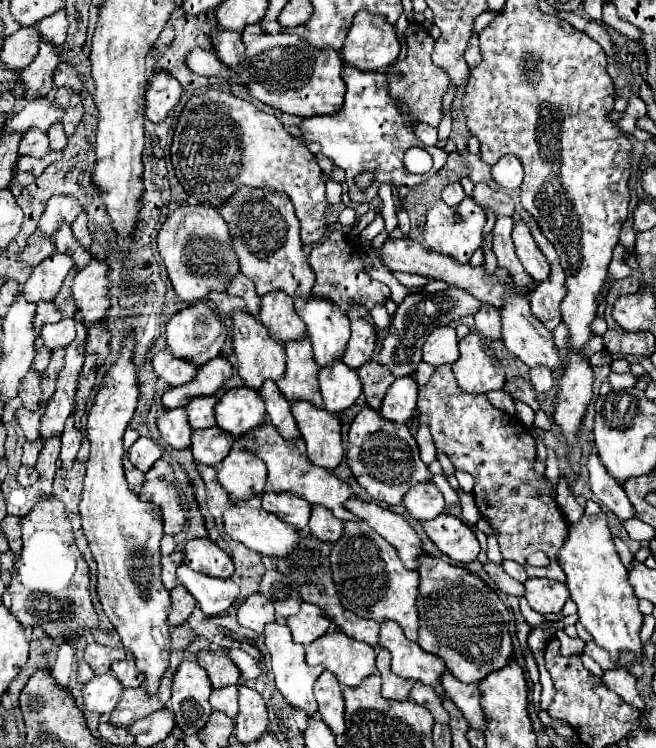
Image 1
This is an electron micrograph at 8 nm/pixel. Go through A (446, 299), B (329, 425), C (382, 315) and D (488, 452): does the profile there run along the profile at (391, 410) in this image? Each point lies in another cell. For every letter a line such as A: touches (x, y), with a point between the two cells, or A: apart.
A: touches (403, 375)
B: apart
C: apart
D: touches (416, 400)

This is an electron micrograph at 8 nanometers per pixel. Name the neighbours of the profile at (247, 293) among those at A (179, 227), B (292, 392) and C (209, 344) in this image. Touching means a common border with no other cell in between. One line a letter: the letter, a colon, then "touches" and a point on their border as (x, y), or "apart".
A: touches (230, 280)
B: apart
C: apart

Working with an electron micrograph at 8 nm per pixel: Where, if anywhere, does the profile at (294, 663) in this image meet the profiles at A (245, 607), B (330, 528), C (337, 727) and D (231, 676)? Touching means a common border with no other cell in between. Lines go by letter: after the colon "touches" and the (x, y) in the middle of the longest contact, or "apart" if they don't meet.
A: touches (266, 624)
B: apart
C: touches (313, 691)
D: apart

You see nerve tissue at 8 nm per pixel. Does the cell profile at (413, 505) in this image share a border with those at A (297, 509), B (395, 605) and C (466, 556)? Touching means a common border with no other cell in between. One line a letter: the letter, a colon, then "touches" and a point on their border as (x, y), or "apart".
A: apart
B: apart
C: touches (433, 517)

